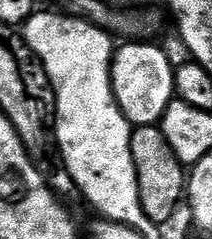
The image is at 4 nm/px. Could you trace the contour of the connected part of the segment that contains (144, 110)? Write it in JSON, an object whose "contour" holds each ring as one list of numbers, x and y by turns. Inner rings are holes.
{"contour":[[138,40,127,41,118,50,118,55,111,59,110,77,113,84,115,102,122,109,122,114,135,126,157,125,168,108,168,104,175,99,177,90,175,88,175,67,170,66,170,58,158,46,143,44]]}

